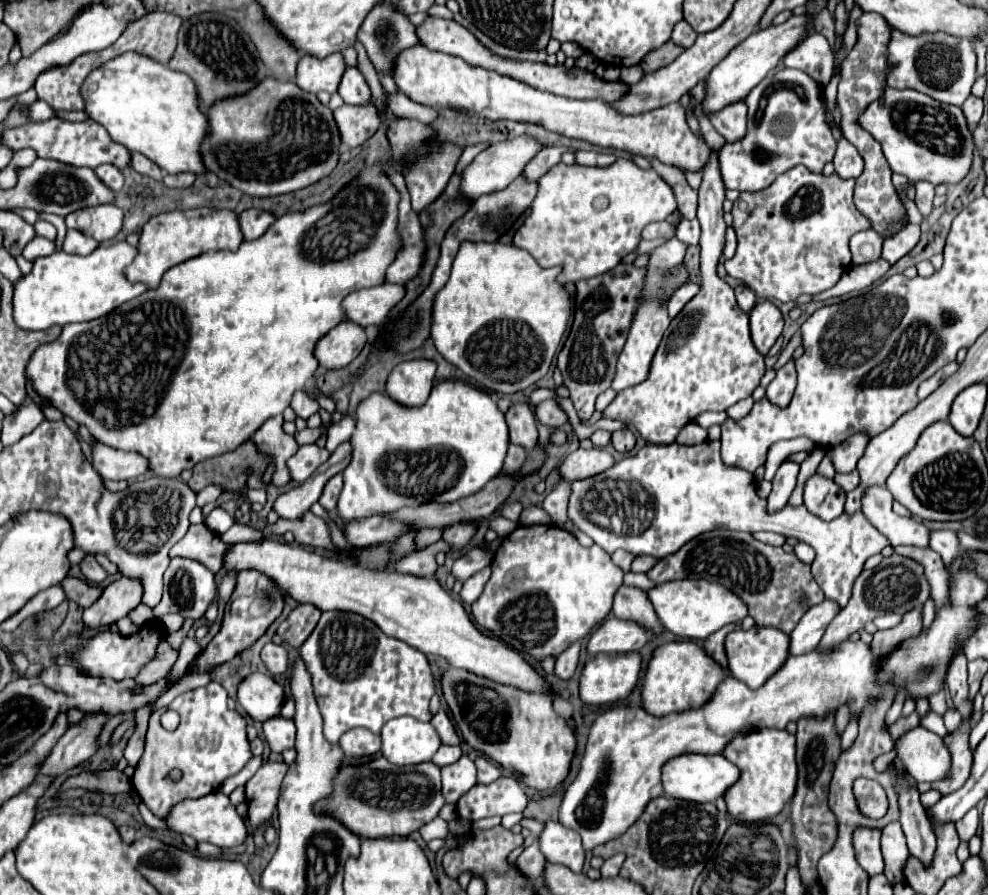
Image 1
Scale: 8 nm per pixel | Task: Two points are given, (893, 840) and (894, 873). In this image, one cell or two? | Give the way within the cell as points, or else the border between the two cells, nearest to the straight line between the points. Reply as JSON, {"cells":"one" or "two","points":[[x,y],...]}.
{"cells":"one","points":[[891,857]]}

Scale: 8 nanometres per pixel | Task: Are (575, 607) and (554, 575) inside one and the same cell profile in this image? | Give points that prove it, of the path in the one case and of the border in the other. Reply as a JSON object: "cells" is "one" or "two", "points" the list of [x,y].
{"cells":"one","points":[[563,592]]}

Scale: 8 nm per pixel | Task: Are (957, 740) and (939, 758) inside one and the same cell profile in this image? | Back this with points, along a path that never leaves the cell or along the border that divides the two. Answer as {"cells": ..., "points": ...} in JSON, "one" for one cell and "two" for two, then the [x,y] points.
{"cells":"two","points":[[931,784],[934,781],[943,780],[951,772],[950,752],[944,745],[943,738]]}

